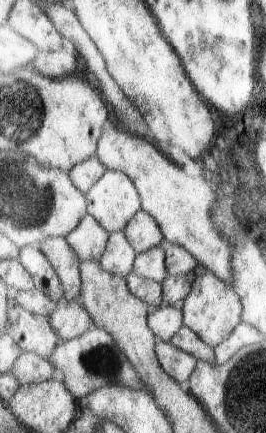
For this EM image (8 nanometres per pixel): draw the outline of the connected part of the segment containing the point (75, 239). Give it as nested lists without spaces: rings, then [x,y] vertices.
[[[91,213],[81,222],[81,226],[71,233],[67,240],[79,252],[83,260],[103,260],[109,246],[111,233]]]

